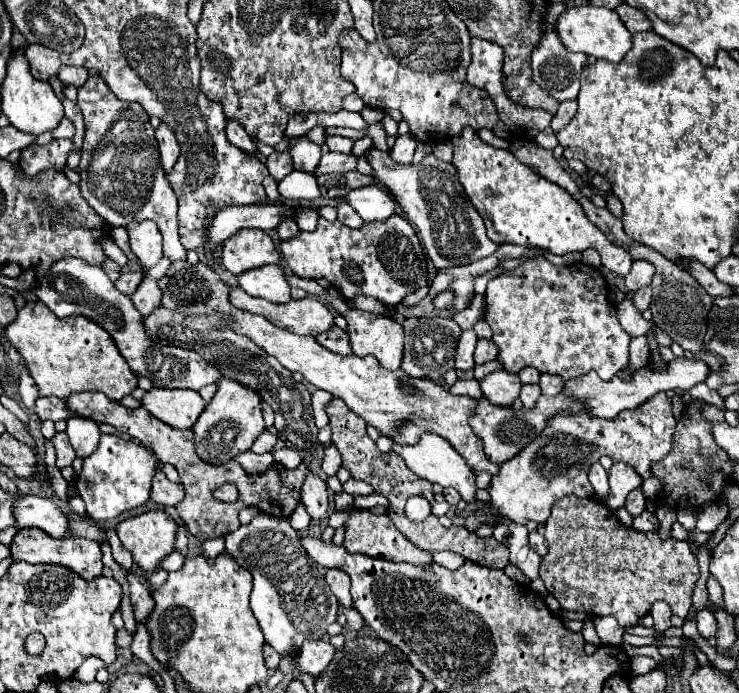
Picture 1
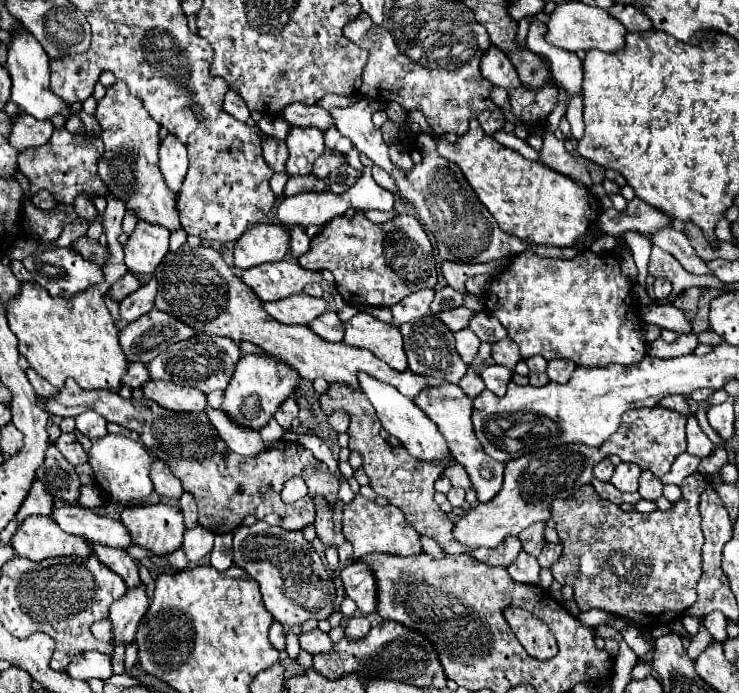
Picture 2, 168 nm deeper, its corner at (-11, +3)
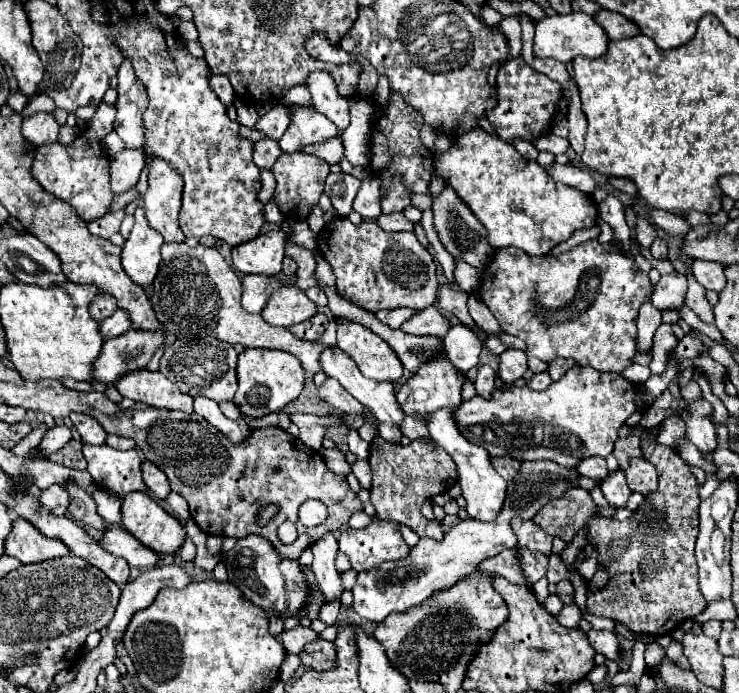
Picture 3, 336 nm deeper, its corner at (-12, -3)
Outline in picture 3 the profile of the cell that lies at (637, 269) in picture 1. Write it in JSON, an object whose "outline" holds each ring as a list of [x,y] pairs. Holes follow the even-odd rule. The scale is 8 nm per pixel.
{"outline":[[[656,238],[656,242],[650,246],[650,252],[656,260],[668,260],[668,248],[664,238]]]}

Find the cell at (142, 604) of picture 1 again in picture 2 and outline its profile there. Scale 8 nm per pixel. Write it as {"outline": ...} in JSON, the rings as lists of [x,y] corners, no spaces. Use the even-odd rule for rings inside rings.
{"outline":[[[91,544],[91,550],[99,558],[99,562],[105,564],[107,568],[111,568],[115,574],[119,574],[129,588],[141,584],[139,566],[127,552],[123,552],[119,548],[107,548],[101,544]]]}

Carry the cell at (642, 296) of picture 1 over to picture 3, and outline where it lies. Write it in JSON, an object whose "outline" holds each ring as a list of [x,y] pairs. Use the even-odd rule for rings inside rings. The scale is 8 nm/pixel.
{"outline":[[[666,274],[660,278],[660,282],[654,286],[652,292],[652,304],[660,310],[676,308],[684,304],[686,296],[686,278],[684,274]]]}

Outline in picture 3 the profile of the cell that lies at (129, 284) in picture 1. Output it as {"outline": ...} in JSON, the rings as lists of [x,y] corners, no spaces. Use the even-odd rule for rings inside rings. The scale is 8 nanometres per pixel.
{"outline":[[[98,294],[98,296],[92,300],[92,304],[90,304],[90,314],[92,314],[92,318],[98,320],[98,322],[106,320],[106,318],[112,316],[116,310],[118,310],[118,302],[116,302],[116,298],[110,296],[110,294]]]}

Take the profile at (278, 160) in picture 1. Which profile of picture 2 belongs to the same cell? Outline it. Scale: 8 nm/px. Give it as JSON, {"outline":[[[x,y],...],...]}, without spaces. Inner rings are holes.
{"outline":[[[267,136],[267,138],[263,138],[261,148],[263,148],[263,158],[265,158],[265,162],[267,162],[275,172],[283,172],[283,170],[285,170],[285,160],[287,160],[287,156],[289,156],[285,142]]]}

